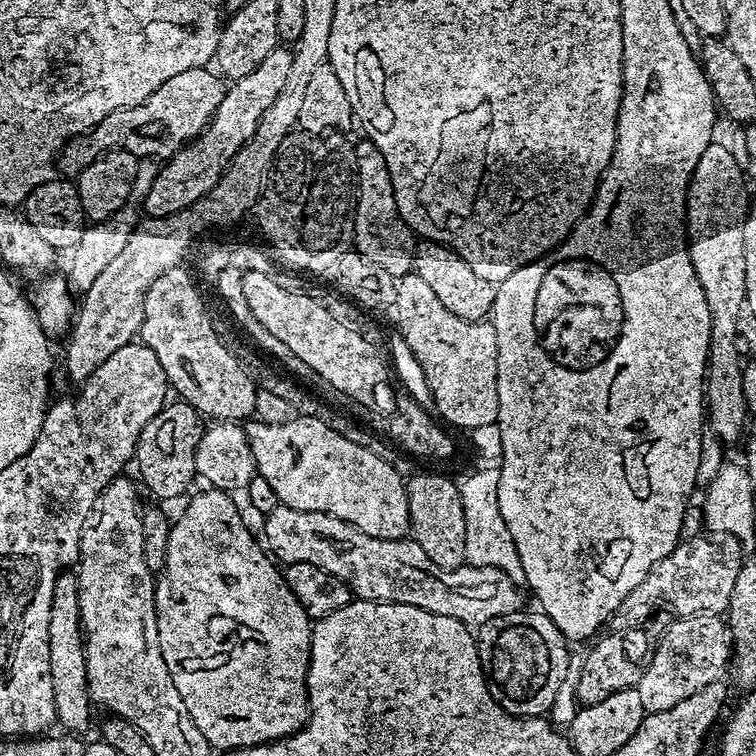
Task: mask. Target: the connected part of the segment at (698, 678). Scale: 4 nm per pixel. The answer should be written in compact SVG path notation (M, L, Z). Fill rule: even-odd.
M723 615L681 616L673 621L652 656L652 668L650 664L650 704L657 712L670 710L670 706L678 706L678 702L686 702L690 694L698 694L698 690L721 679L728 663L732 664L734 660L732 628Z

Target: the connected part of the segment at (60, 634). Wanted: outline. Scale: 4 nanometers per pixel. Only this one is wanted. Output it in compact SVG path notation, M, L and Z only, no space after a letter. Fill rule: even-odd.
M64 570L56 579L54 602L50 608L50 678L54 682L56 719L68 734L84 734L92 724L94 705L88 693L85 639L80 622L80 582L75 571Z

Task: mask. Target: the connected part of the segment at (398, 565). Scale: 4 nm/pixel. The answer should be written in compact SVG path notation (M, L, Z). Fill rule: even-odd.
M282 502L274 510L267 512L263 520L265 536L263 539L277 561L285 565L294 562L314 562L330 570L335 576L347 580L349 588L362 600L414 604L443 616L456 616L465 622L477 620L480 624L486 623L487 620L488 623L494 622L500 616L521 611L525 607L524 596L520 593L519 586L507 576L508 572L503 567L475 562L475 564L460 564L457 568L443 568L416 540L373 536L371 532L357 528L349 520L338 518L331 512L312 512L310 509L293 508L287 502Z

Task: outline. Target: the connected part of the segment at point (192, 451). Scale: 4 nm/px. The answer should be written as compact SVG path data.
M175 400L165 404L162 411L146 422L134 457L135 463L140 463L145 482L160 496L176 496L191 486L192 479L197 479L196 451L206 429L206 422L194 405Z

